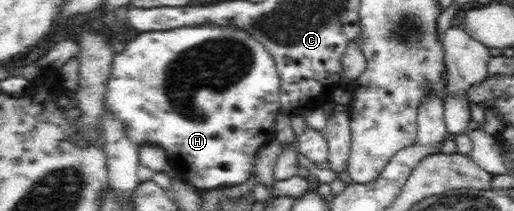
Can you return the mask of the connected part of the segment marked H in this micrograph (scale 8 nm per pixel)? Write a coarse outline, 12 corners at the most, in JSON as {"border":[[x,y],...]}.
{"border":[[244,29],[139,33],[103,105],[184,183],[241,187],[281,78]]}

